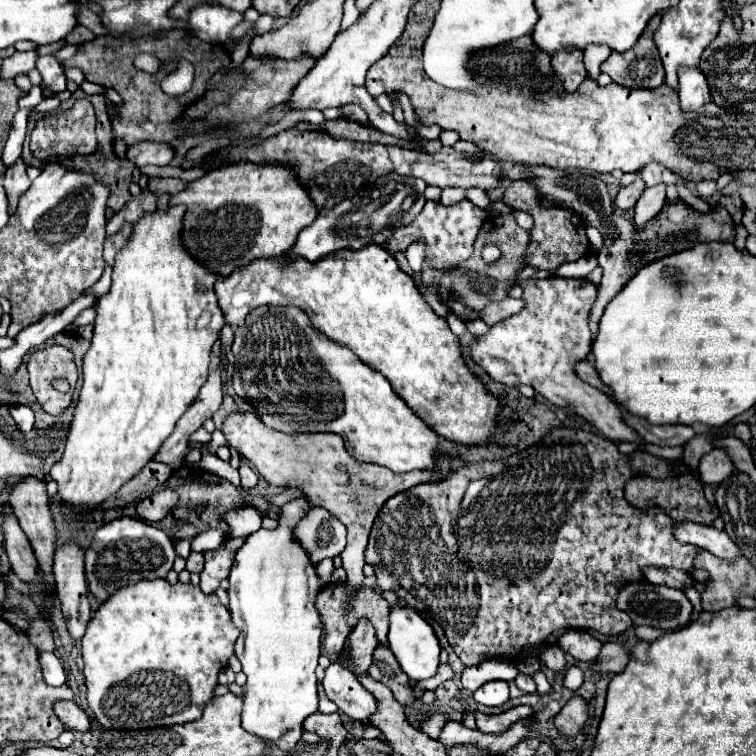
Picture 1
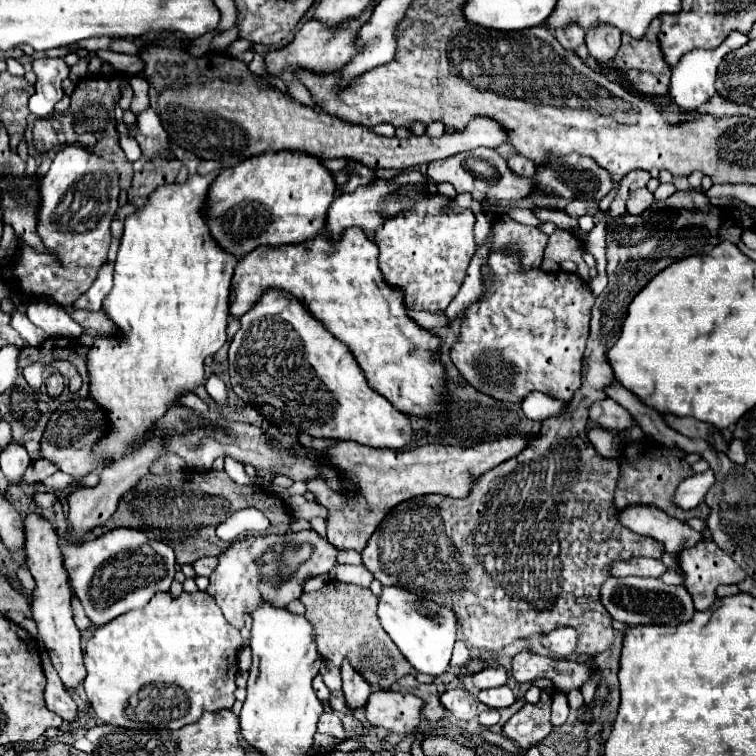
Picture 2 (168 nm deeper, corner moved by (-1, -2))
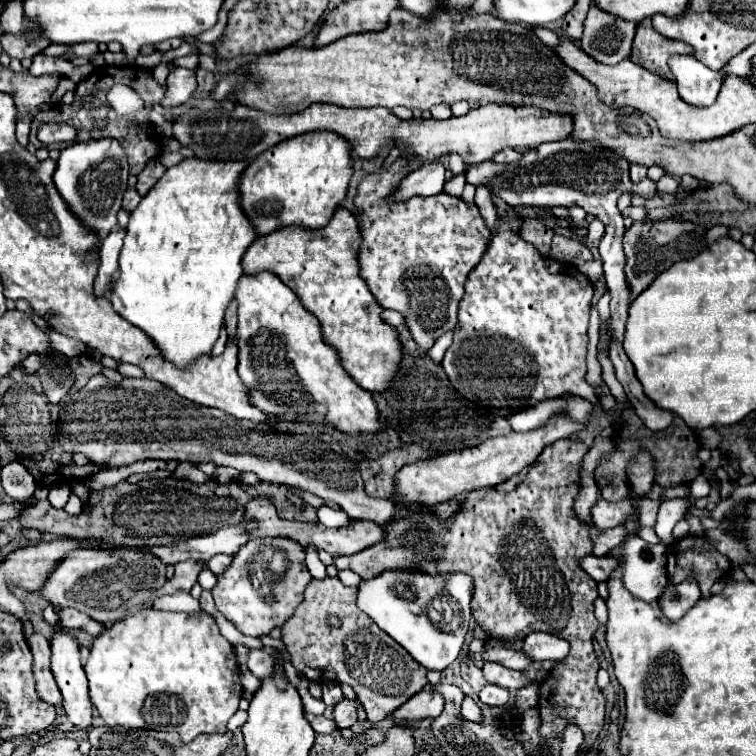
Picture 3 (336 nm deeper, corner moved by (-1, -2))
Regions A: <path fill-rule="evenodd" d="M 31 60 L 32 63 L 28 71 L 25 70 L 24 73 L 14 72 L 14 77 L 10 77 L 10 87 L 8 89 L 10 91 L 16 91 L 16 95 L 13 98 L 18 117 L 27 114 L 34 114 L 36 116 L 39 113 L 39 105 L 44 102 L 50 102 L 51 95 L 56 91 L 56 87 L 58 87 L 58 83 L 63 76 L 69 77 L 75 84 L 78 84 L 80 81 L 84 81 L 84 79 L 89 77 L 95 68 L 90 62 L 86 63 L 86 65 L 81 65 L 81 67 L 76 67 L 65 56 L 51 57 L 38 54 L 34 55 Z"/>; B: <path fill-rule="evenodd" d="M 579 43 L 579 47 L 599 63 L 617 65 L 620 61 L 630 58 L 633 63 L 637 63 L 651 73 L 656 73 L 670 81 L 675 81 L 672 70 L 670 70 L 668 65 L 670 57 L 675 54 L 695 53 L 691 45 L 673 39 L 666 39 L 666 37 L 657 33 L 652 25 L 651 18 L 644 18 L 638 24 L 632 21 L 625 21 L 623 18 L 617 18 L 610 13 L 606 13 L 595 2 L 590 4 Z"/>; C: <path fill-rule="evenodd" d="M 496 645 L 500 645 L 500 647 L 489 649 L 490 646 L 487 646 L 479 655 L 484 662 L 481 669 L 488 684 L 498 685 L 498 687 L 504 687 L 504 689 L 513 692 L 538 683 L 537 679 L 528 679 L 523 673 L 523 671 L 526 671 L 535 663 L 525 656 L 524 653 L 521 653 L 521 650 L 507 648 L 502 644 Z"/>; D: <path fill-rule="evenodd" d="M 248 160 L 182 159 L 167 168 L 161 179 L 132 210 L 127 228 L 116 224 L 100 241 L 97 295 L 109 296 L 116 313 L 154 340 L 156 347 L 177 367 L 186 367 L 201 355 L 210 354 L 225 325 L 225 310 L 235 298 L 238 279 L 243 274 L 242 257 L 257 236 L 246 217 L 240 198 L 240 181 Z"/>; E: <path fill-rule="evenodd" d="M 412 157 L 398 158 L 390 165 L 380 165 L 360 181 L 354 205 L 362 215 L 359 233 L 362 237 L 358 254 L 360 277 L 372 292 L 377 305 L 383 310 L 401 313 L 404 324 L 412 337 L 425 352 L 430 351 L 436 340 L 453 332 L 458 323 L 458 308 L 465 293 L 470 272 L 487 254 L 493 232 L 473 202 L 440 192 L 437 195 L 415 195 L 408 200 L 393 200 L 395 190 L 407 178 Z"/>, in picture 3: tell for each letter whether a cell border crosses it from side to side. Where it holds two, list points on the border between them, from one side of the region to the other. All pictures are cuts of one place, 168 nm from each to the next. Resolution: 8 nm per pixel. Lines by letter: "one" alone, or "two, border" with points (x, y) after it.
A: two, border (26, 71), (35, 75), (53, 73), (61, 73), (63, 75)
B: two, border (637, 24), (633, 41), (629, 57)
C: two, border (484, 662), (493, 661), (522, 672)
D: two, border (127, 228), (118, 255), (118, 271), (113, 278), (108, 294)
E: one

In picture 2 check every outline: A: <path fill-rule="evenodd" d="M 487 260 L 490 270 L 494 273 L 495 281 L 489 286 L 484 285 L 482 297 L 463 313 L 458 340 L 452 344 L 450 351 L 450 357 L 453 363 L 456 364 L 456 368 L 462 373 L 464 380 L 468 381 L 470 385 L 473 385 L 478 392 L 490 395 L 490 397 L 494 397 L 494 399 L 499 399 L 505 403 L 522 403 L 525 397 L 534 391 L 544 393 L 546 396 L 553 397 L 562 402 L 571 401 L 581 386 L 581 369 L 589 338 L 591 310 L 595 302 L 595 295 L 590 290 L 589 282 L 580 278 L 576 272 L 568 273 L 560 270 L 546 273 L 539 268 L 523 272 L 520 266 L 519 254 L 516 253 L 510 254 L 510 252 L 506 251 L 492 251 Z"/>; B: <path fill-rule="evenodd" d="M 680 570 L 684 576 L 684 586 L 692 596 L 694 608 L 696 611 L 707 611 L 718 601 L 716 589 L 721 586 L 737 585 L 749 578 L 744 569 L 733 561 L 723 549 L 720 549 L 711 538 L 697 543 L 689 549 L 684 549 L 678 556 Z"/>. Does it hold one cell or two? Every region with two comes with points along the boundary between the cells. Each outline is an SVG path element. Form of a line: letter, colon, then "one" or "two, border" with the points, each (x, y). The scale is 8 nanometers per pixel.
A: one
B: one

